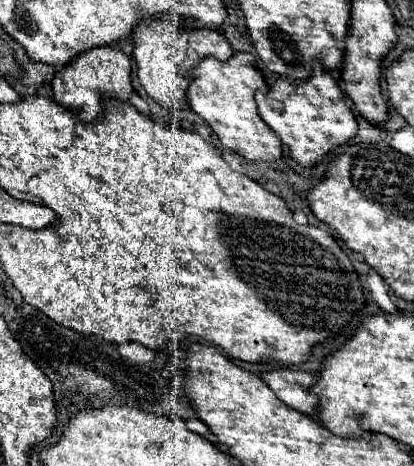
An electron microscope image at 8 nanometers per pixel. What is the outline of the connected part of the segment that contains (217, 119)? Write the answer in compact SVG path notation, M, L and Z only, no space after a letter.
M238 52L228 62L204 58L198 66L198 78L194 78L188 86L188 104L212 128L222 146L240 154L248 162L274 162L282 156L282 142L258 116L254 94L260 88L268 86L256 70L252 54Z

